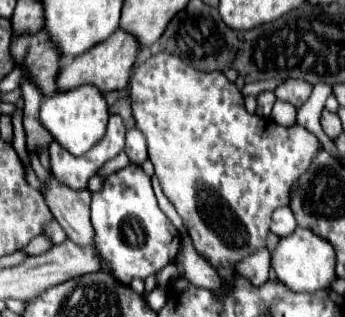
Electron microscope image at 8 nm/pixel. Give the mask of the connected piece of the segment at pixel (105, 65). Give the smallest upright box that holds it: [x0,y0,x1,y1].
[56,30,138,92]

